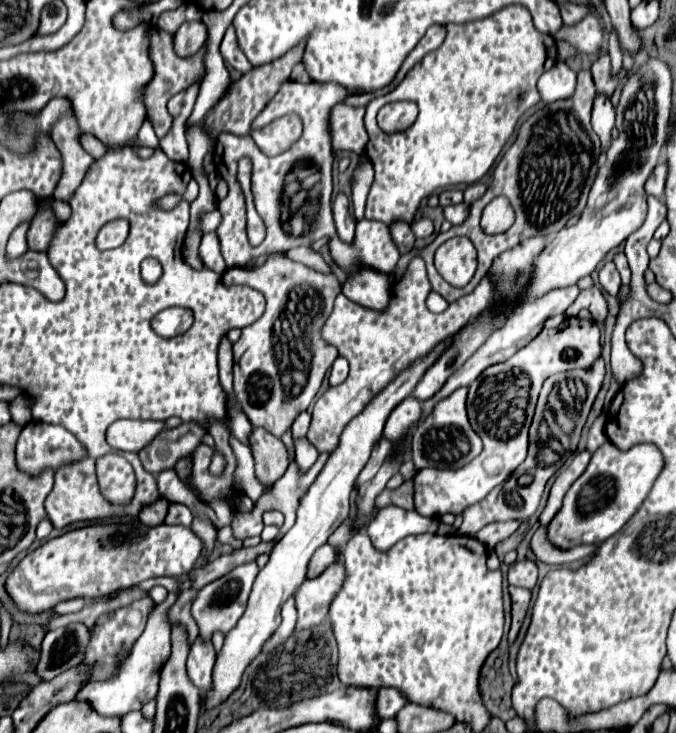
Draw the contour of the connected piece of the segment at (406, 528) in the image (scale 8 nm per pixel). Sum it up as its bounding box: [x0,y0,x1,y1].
[366,504,436,552]

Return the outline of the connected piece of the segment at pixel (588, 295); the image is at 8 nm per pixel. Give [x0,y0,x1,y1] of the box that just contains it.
[566,286,608,324]

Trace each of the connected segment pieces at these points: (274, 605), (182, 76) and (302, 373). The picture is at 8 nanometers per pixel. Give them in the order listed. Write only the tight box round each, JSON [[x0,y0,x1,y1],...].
[[206,336,454,708],[146,28,206,138],[222,252,340,438]]

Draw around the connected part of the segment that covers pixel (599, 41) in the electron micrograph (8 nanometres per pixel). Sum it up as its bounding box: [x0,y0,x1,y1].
[555,15,604,54]

